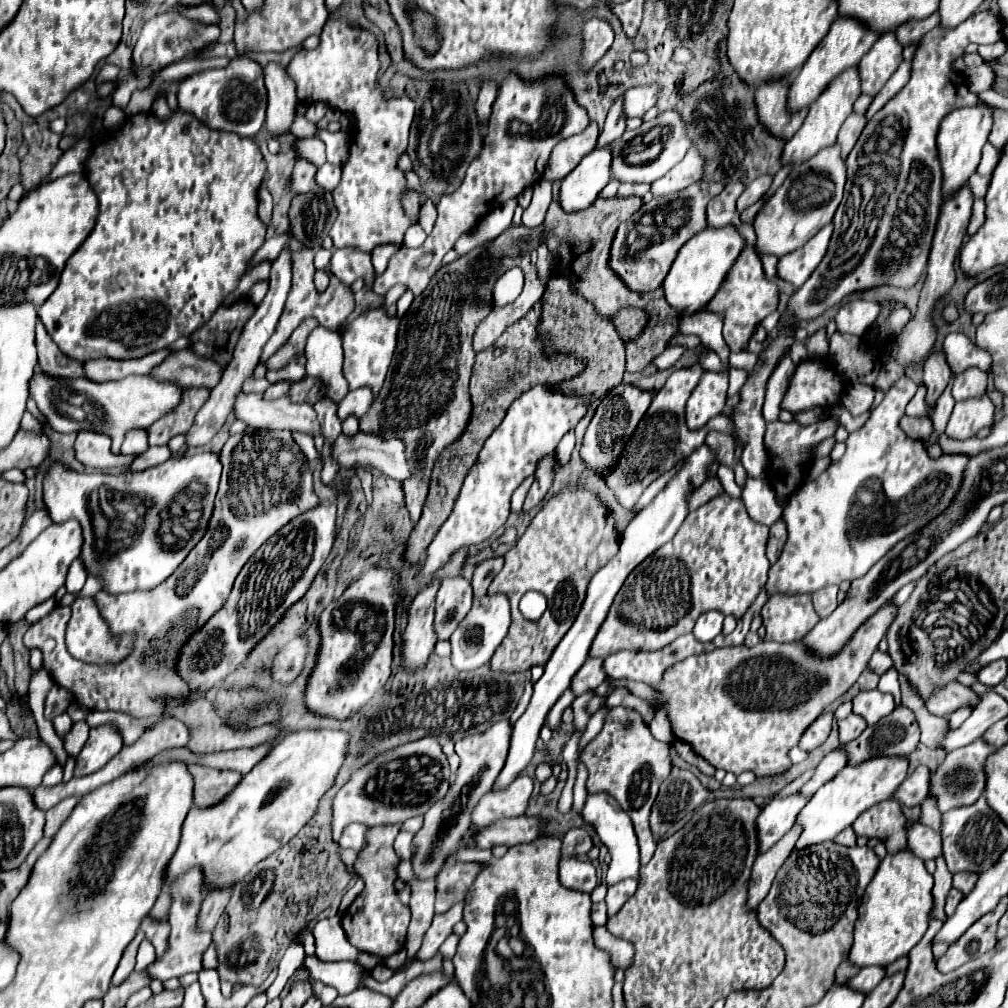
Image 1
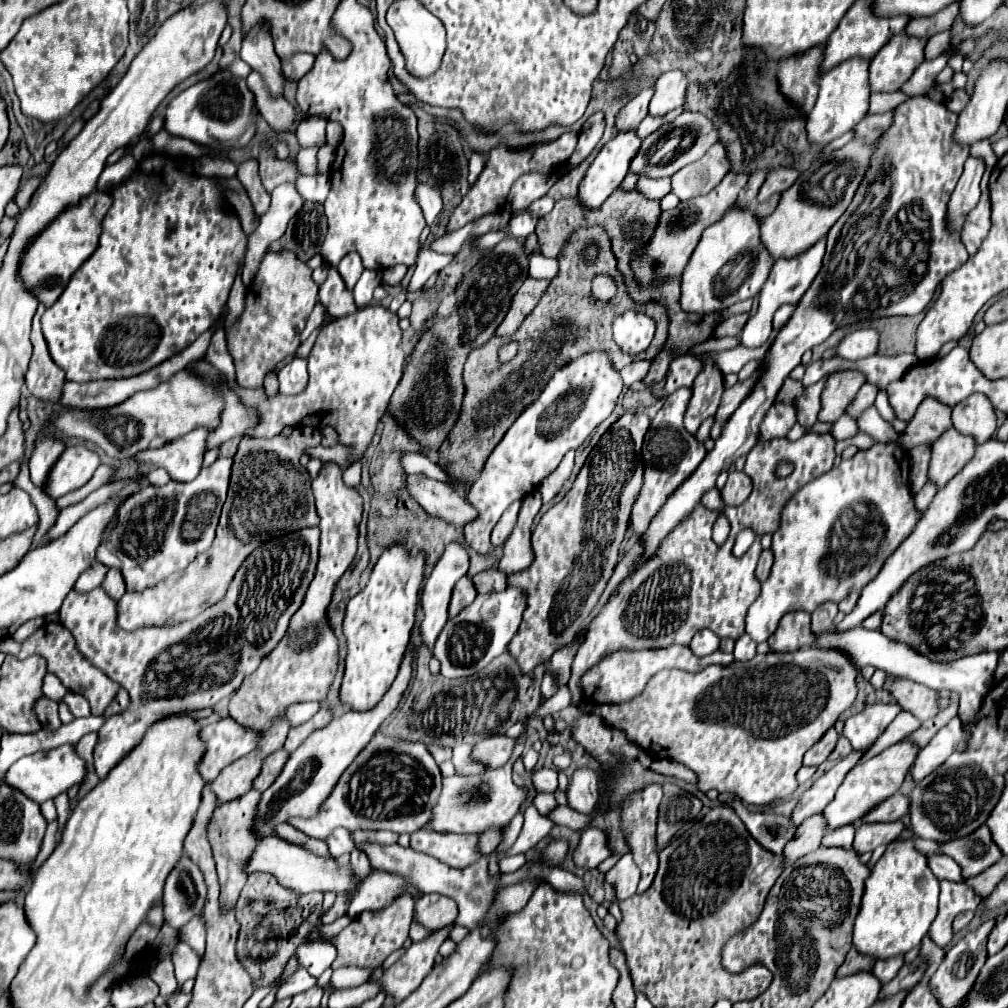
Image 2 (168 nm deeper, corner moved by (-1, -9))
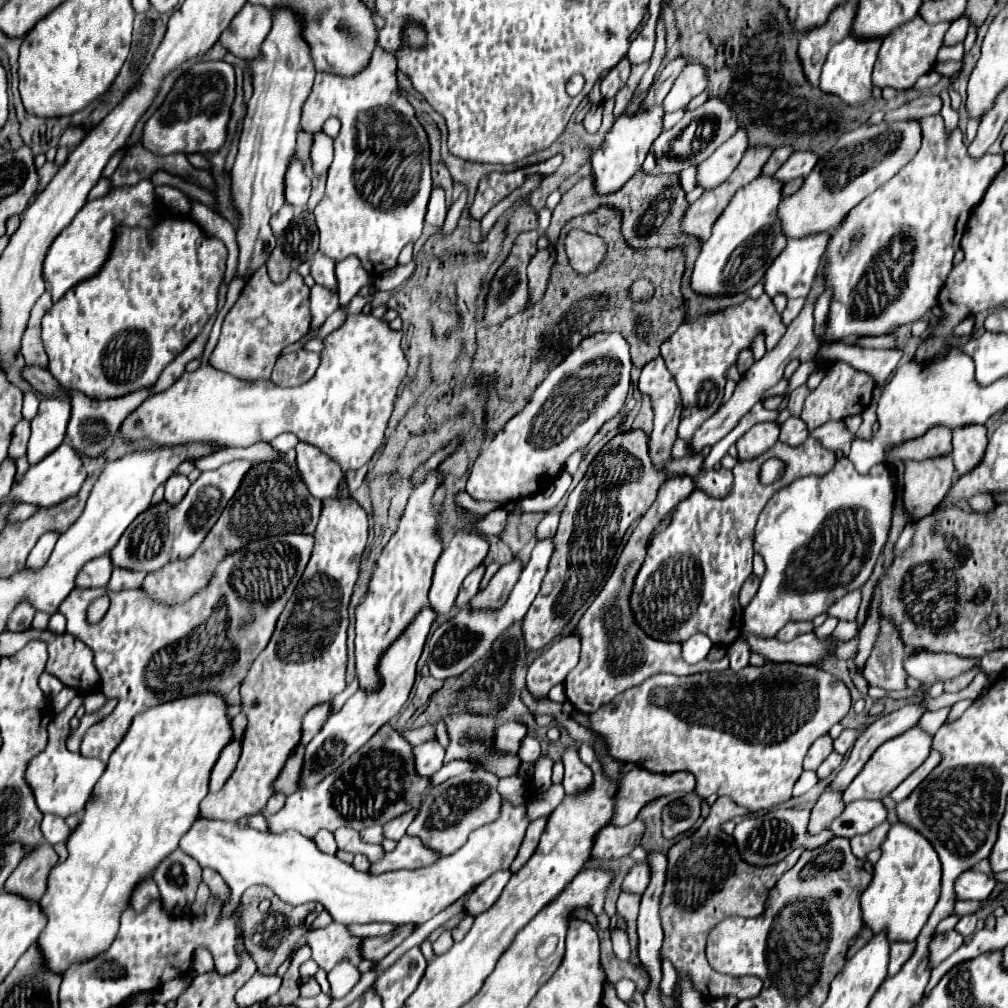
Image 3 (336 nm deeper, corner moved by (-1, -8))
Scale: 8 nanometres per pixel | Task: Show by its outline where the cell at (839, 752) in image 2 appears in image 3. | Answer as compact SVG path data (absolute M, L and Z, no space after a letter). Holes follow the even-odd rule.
M832 752L822 764L820 764L820 768L816 770L816 774L818 774L818 778L820 780L824 780L824 778L828 778L838 766L840 766L840 762L842 762L842 756L840 754L836 754L836 752Z

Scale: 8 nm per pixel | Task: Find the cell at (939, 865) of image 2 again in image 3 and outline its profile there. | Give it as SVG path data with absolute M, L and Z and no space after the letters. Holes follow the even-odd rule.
M972 870L972 872L964 872L964 876L956 880L956 894L958 894L958 900L982 902L992 894L994 886L996 886L996 880L992 876Z

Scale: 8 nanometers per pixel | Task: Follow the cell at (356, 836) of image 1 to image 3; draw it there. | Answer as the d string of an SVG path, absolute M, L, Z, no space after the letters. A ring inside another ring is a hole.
M320 830L312 840L316 842L316 846L318 846L320 852L324 852L324 854L336 854L336 840L334 840L332 832Z

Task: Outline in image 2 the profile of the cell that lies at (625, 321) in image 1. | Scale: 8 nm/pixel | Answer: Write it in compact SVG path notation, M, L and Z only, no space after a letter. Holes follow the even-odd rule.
M590 227L590 229L578 229L566 247L562 249L560 257L560 271L552 279L550 287L540 299L540 305L534 307L534 311L524 319L524 323L518 327L518 331L508 339L492 337L486 345L480 349L474 349L468 355L468 361L464 365L464 385L466 395L460 411L460 419L456 421L454 429L446 437L446 441L438 449L438 463L442 469L452 477L454 487L466 487L476 479L476 473L484 467L484 461L492 453L492 449L498 445L498 441L504 437L508 427L516 421L516 417L542 393L544 385L550 381L550 377L562 369L564 365L572 363L574 359L592 353L592 351L604 351L610 361L614 363L614 369L622 369L630 361L648 359L656 355L664 341L668 331L668 315L664 307L656 303L638 305L634 303L628 293L624 291L624 279L620 273L616 273L616 259L612 257L610 241L604 229ZM588 245L596 247L596 257L586 259L584 249ZM596 275L610 275L616 281L616 295L608 301L600 301L590 291L590 281ZM634 309L642 311L648 317L656 321L656 335L646 351L640 355L624 355L622 349L612 339L612 321L618 313ZM506 341L516 341L520 345L518 355L510 363L498 363L498 349Z

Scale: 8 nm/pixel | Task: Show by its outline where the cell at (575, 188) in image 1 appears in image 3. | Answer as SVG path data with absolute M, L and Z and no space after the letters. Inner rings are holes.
M656 104L652 108L638 108L636 114L632 116L620 116L610 128L610 132L604 136L604 142L590 152L592 172L596 176L596 190L600 194L620 190L626 184L626 180L640 170L648 150L652 148L652 142L662 132L662 116L664 116L662 104Z

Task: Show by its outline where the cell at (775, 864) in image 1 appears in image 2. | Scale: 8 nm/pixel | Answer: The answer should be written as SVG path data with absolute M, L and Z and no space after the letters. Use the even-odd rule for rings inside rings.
M820 815L808 817L808 821L804 821L796 829L796 835L784 847L784 853L782 853L784 855L784 863L782 865L784 867L786 865L794 865L806 853L818 849L822 837L824 837L824 817L820 817Z

